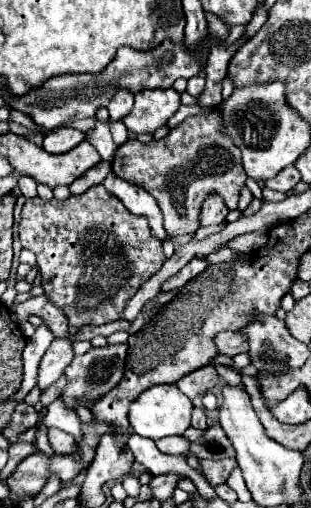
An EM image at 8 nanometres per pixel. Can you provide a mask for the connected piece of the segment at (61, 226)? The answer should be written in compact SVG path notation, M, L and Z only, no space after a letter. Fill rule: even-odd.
M101 184L89 188L79 196L71 196L65 202L57 198L53 198L51 202L45 202L41 198L27 200L21 212L19 238L23 248L35 252L37 256L45 296L67 314L69 326L77 330L85 324L101 326L117 320L127 300L131 300L141 284L145 284L165 262L161 240L151 234L145 218L129 214L123 202L115 194L107 192Z

